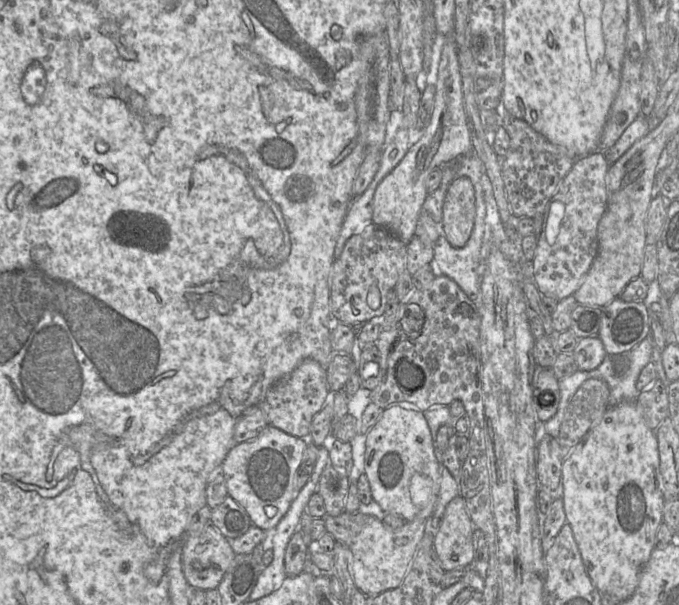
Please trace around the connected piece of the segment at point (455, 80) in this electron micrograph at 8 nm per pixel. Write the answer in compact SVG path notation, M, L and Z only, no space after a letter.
M454 36L447 37L438 69L434 109L431 120L420 139L398 165L379 183L373 198L373 224L383 227L408 243L415 229L422 205L428 195L425 181L434 168L458 160L473 151L464 109L458 47Z

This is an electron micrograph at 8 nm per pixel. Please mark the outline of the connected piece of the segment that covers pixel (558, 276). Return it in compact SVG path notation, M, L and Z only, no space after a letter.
M603 151L577 158L546 205L543 230L532 261L542 296L562 300L580 287L598 251L598 223L606 210L606 175L610 163Z

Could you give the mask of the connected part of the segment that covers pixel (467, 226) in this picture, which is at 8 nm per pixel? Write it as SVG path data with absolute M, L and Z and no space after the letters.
M468 177L455 179L448 187L442 211L441 234L451 246L463 247L473 230L475 191Z

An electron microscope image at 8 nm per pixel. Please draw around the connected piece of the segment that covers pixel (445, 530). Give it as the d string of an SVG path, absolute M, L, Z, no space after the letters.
M458 495L446 506L434 537L434 548L446 571L474 562L474 530L465 499Z

